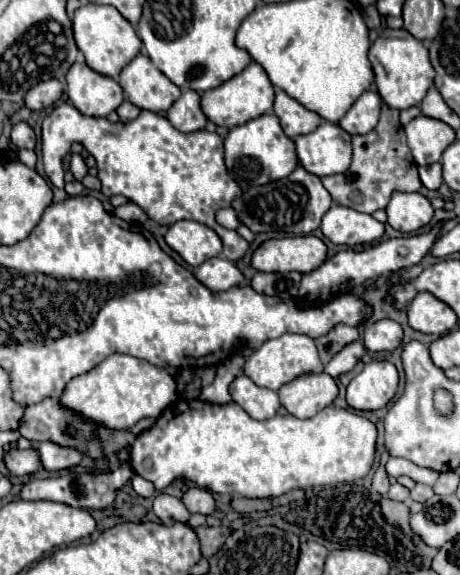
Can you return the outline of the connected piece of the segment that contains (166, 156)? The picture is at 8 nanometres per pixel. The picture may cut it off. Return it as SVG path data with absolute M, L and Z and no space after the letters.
M68 102L58 104L42 120L42 162L44 162L44 170L46 170L49 181L60 189L65 186L62 162L66 152L70 150L72 142L84 144L84 148L96 158L98 178L102 182L102 194L106 194L106 196L122 194L122 196L130 198L134 204L138 204L148 214L148 218L152 218L154 222L160 222L164 226L174 224L178 220L196 220L196 222L206 224L220 236L220 240L224 244L224 256L230 260L242 258L244 252L248 250L248 242L236 230L222 228L214 218L218 208L228 208L228 204L232 202L232 196L240 196L238 184L226 172L224 154L222 154L222 138L216 132L198 130L192 134L184 134L184 132L178 132L162 114L156 114L150 110L142 110L136 120L122 124L122 122L108 122L106 118L84 116Z

